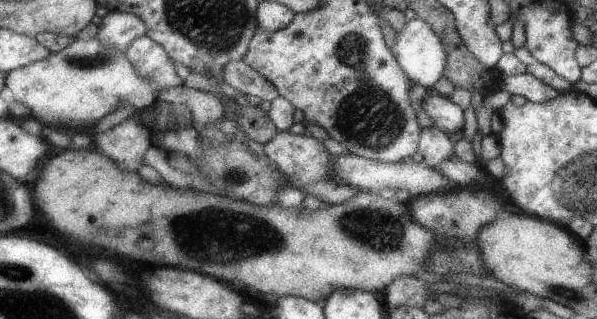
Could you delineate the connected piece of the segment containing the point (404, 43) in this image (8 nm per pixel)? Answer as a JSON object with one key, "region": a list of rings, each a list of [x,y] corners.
{"region":[[[419,18],[408,21],[406,27],[395,34],[396,45],[391,49],[398,63],[411,81],[429,91],[442,77],[447,63],[440,39]]]}

